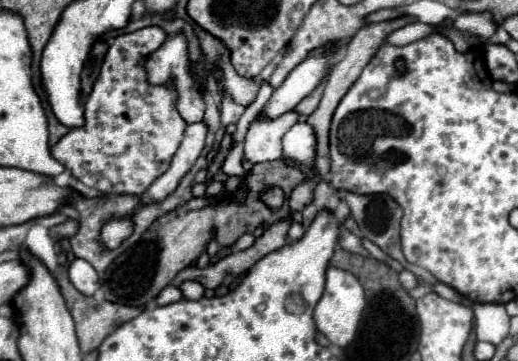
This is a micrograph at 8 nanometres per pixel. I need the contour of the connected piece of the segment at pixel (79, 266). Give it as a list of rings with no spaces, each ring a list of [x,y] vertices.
[[[73,259],[69,265],[69,281],[83,295],[93,295],[99,287],[97,271],[85,259]]]

